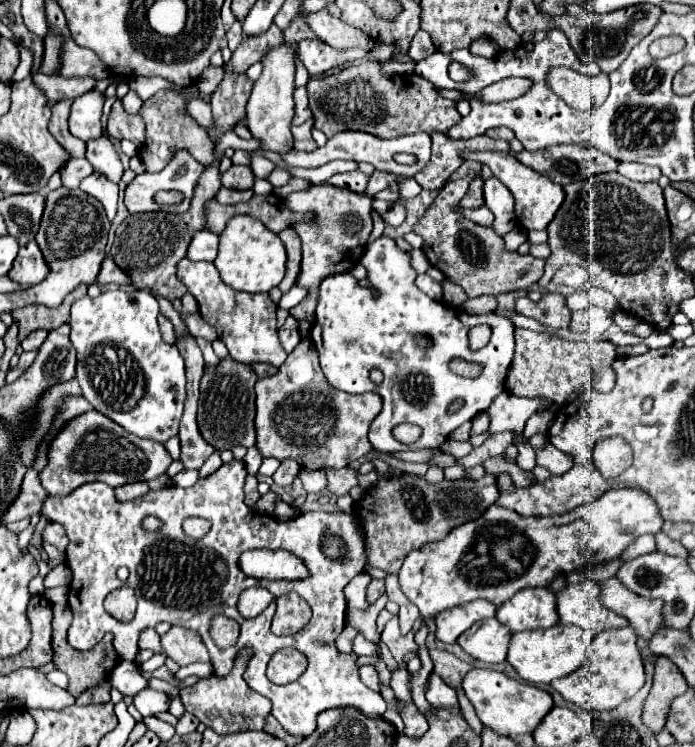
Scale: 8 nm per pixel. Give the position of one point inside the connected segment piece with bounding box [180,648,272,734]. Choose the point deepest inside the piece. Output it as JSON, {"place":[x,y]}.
{"place":[228,704]}

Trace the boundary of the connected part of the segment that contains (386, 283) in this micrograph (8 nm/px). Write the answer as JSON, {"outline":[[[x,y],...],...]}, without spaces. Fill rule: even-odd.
{"outline":[[[380,236],[368,244],[360,264],[368,270],[368,288],[360,288],[358,282],[346,272],[328,276],[320,284],[316,322],[322,328],[324,344],[324,354],[320,356],[322,372],[336,390],[370,390],[382,396],[382,412],[370,426],[370,444],[378,452],[388,454],[398,450],[438,448],[450,436],[450,432],[474,418],[478,412],[484,412],[504,390],[504,372],[514,356],[514,324],[496,312],[472,316],[460,308],[446,306],[444,302],[426,296],[414,284],[418,274],[412,268],[410,254],[400,250],[388,236]],[[372,288],[378,288],[378,300],[372,298]],[[476,324],[488,324],[492,328],[492,336],[484,348],[470,350],[468,332]],[[418,332],[432,336],[430,350],[418,350],[414,340],[414,334]],[[456,356],[482,364],[482,374],[478,378],[462,378],[452,374],[448,370],[448,362]],[[370,368],[380,368],[384,372],[384,382],[380,388],[370,384]],[[456,398],[464,400],[464,408],[450,418],[446,408]],[[402,422],[418,424],[424,432],[422,438],[410,446],[392,438],[390,430]]]}

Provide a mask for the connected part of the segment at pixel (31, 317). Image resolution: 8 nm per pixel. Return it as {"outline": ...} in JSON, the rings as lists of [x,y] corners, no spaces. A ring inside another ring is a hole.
{"outline":[[[82,284],[80,288],[76,288],[76,290],[64,300],[64,304],[62,304],[60,308],[54,308],[54,310],[52,310],[52,308],[38,306],[38,304],[14,310],[12,316],[14,316],[14,320],[20,324],[18,338],[24,340],[24,338],[26,338],[30,332],[34,332],[34,330],[40,330],[40,328],[44,328],[44,330],[54,330],[54,328],[66,324],[66,322],[68,322],[68,316],[70,316],[70,306],[72,306],[72,302],[78,300],[78,298],[84,298],[84,296],[86,296],[86,288],[88,288],[86,284]]]}

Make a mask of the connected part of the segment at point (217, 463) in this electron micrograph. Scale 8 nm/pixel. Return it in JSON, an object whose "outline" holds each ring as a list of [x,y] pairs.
{"outline":[[[214,452],[206,462],[204,462],[204,466],[200,468],[200,476],[204,478],[204,476],[208,476],[208,474],[212,474],[212,472],[216,472],[218,468],[222,466],[222,460],[220,460],[220,454],[218,452]]]}

